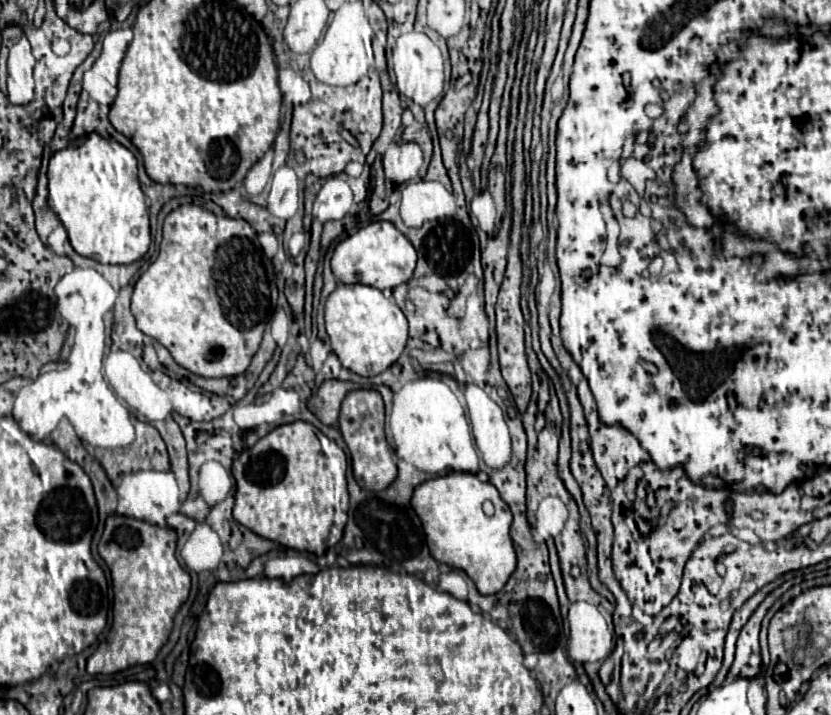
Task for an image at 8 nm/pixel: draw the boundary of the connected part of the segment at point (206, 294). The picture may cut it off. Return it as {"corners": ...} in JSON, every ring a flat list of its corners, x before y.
{"corners":[[180,205,164,219,158,259,140,275,132,295,132,315,142,333,160,341,174,361,202,377,242,375,260,347,266,323,278,301,272,261,264,255,256,231,242,219,216,217,196,205]]}

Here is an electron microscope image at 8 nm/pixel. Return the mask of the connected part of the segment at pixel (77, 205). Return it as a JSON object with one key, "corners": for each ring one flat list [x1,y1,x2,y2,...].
{"corners":[[84,135,52,155,48,205,66,227,74,251,98,263,128,265,142,259,150,247,148,207,138,183,138,161,132,151,112,139]]}

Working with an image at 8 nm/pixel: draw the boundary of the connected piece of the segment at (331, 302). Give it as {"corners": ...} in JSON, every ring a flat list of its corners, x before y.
{"corners":[[338,283,338,287,326,299,324,315,332,351,338,355,342,367,356,375,372,377,382,373,402,355,406,347,408,321,400,307,392,299,386,299,376,287]]}

